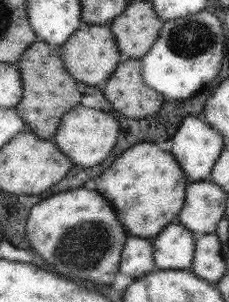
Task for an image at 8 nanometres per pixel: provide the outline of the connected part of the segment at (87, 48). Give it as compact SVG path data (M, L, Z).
M81 22L74 33L59 46L58 55L63 61L63 68L69 76L75 76L75 82L81 84L97 84L111 76L117 66L119 51L115 48L115 39L107 25L90 25Z

